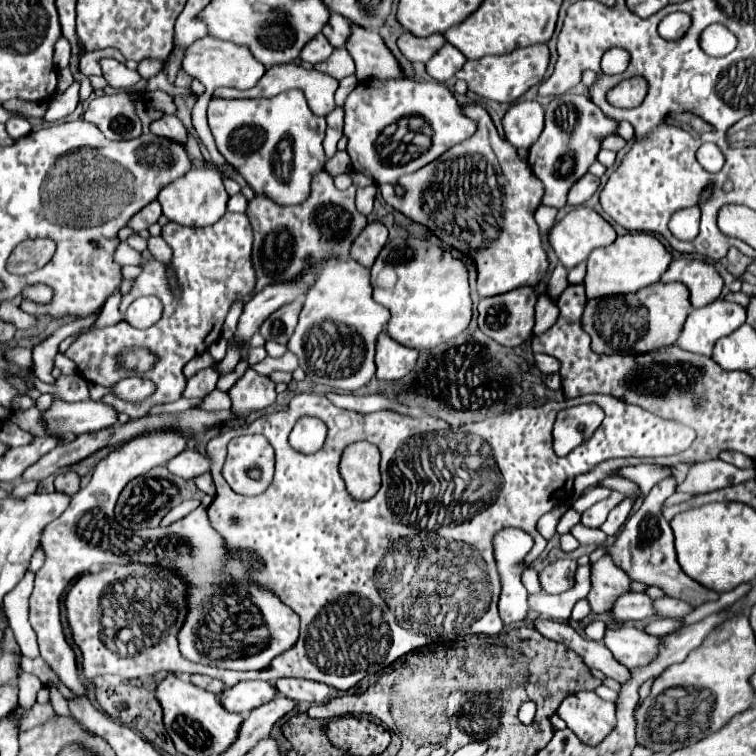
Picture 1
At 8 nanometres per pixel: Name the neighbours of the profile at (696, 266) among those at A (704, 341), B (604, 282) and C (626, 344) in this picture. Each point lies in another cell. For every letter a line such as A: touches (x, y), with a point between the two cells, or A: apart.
A: touches (707, 304)
B: touches (667, 268)
C: touches (678, 282)

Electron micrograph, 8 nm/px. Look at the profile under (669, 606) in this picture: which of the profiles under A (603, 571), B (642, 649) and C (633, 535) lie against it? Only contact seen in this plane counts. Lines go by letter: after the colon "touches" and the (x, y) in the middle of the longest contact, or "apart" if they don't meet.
A: apart
B: apart
C: touches (681, 600)

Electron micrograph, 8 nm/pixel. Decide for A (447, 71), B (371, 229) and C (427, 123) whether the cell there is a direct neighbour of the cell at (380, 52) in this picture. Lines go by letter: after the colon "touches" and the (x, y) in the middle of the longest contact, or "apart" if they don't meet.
A: apart
B: apart
C: touches (382, 79)

